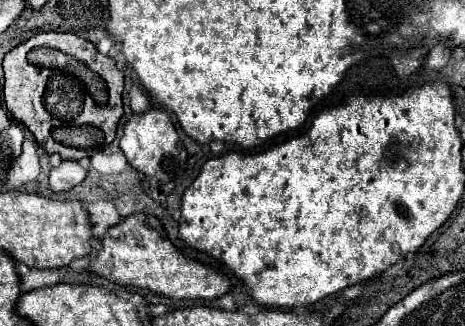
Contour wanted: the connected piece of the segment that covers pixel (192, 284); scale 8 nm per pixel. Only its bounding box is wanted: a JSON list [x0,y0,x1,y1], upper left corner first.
[87,213,229,299]

